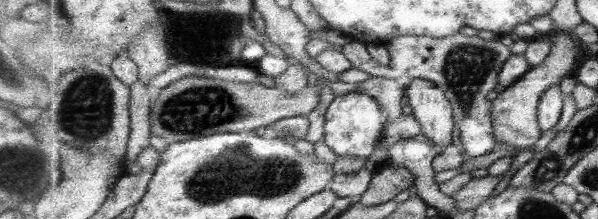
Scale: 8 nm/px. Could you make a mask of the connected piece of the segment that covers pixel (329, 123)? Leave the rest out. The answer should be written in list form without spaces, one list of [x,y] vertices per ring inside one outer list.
[[[358,91],[338,96],[325,115],[325,144],[337,156],[355,155],[369,158],[384,138],[384,113],[383,105],[374,96]]]

